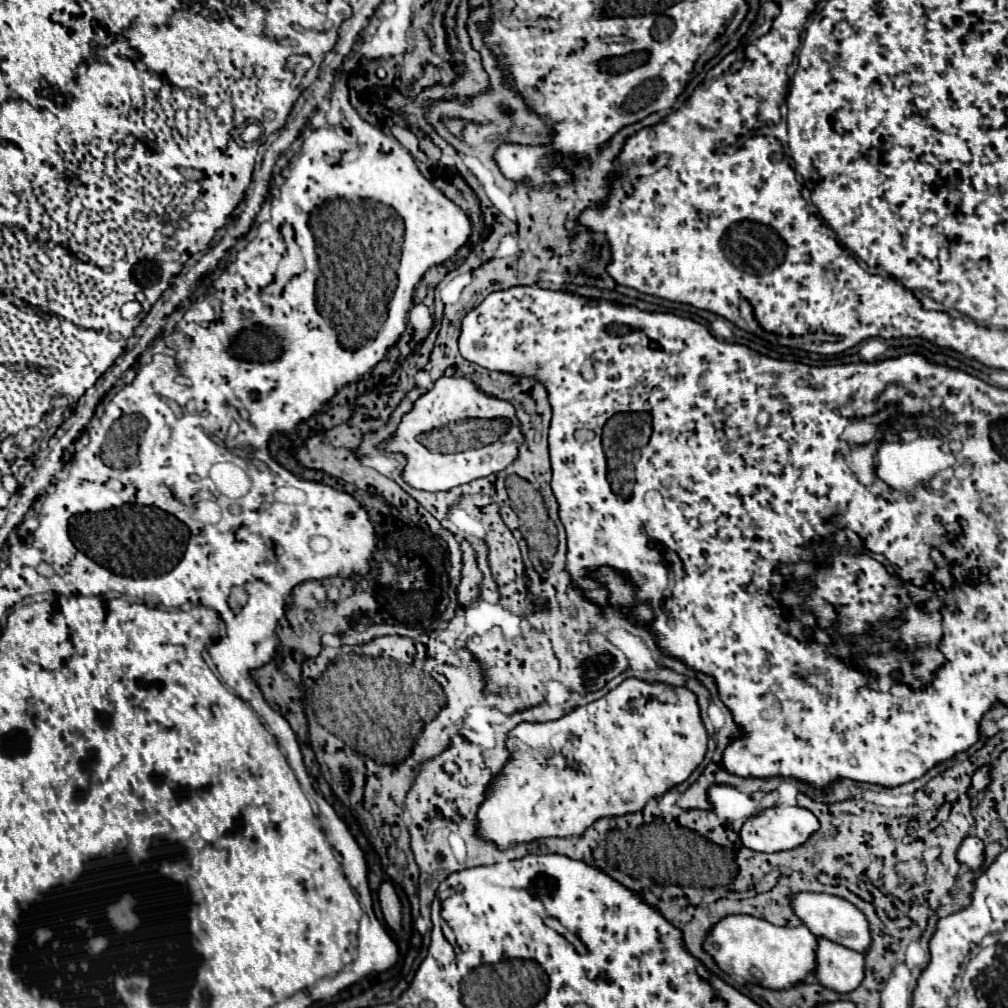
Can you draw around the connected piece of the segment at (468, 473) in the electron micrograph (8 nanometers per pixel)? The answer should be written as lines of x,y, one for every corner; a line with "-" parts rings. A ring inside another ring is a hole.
441,376
433,388
421,394
413,408
403,414
395,434
377,448
405,456
407,464
401,478
411,488
439,492
503,470
515,460
521,442
523,436
511,402
487,398
467,378

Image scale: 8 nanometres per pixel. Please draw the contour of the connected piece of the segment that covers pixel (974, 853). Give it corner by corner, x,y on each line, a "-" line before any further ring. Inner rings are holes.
973,834
965,836
961,846
959,846
957,860
961,864
969,866
971,870
977,870
983,864
983,842
977,836
973,836

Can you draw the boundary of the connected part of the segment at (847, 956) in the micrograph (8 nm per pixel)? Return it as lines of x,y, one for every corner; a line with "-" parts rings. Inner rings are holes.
817,938
815,980
835,992
851,992
863,980
863,954
827,938

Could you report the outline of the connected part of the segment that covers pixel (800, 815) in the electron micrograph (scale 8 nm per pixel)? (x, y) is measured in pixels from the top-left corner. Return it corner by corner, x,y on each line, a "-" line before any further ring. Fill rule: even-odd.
787,806
787,808
765,808
759,814
751,816
739,832
741,844
755,850
755,852
779,852
779,850
791,850
799,844
803,844
813,832
819,830
819,820
805,808
799,806

